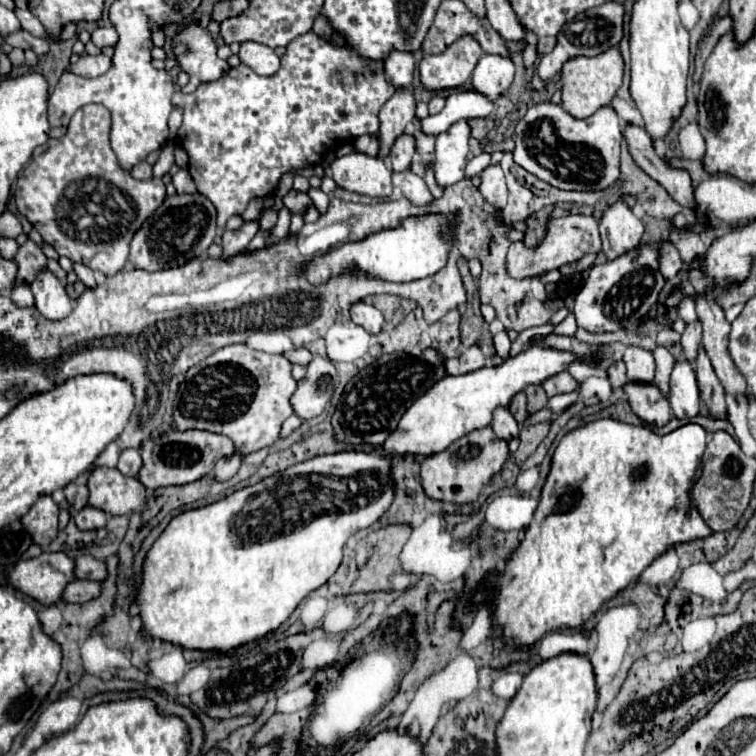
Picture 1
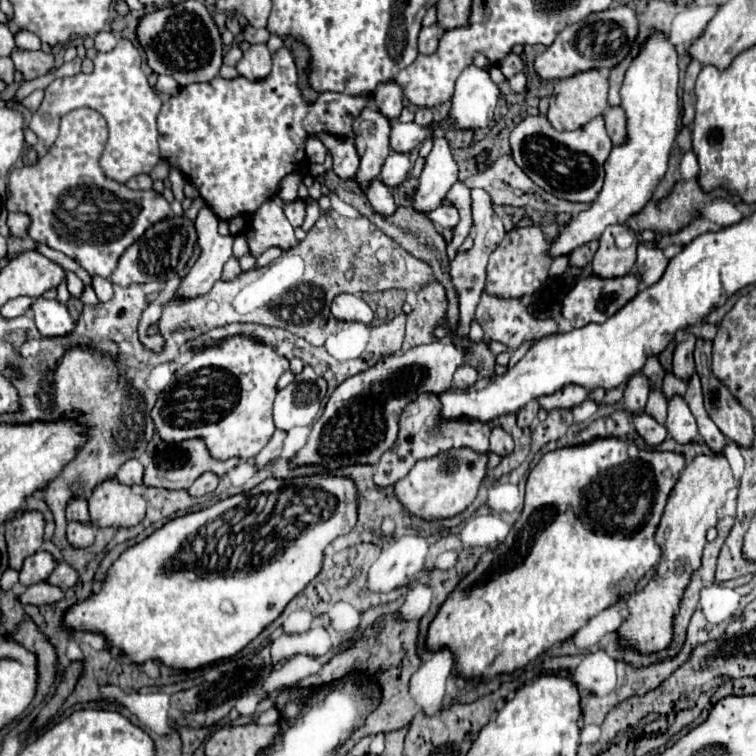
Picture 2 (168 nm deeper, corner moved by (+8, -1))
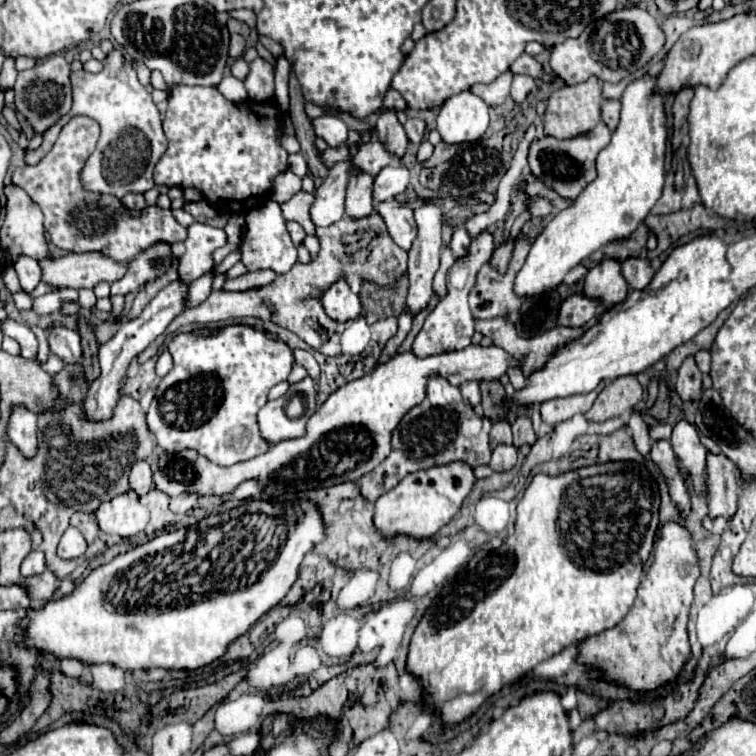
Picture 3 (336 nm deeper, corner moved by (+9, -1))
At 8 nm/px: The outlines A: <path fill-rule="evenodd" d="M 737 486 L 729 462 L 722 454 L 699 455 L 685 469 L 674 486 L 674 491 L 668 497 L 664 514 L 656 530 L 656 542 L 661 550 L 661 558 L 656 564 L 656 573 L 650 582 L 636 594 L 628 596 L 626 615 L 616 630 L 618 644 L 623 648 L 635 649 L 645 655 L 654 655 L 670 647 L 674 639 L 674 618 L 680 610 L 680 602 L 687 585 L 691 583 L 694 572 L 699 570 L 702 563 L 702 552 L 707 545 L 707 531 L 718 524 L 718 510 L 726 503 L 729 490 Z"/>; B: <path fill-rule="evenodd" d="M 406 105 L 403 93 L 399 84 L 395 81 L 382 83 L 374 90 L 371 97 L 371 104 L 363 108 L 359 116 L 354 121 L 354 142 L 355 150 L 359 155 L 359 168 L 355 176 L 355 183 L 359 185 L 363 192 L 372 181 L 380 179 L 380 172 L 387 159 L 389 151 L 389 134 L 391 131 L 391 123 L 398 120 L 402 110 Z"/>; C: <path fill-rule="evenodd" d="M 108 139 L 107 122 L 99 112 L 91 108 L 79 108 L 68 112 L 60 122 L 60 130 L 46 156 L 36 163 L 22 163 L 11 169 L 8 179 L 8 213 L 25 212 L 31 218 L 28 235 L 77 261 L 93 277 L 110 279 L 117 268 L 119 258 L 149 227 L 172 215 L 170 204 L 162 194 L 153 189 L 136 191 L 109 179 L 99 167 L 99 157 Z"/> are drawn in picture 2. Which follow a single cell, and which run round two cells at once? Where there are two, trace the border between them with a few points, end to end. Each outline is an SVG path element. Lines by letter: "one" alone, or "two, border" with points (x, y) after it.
A: one
B: two, border (371, 104), (381, 112), (391, 121)
C: one

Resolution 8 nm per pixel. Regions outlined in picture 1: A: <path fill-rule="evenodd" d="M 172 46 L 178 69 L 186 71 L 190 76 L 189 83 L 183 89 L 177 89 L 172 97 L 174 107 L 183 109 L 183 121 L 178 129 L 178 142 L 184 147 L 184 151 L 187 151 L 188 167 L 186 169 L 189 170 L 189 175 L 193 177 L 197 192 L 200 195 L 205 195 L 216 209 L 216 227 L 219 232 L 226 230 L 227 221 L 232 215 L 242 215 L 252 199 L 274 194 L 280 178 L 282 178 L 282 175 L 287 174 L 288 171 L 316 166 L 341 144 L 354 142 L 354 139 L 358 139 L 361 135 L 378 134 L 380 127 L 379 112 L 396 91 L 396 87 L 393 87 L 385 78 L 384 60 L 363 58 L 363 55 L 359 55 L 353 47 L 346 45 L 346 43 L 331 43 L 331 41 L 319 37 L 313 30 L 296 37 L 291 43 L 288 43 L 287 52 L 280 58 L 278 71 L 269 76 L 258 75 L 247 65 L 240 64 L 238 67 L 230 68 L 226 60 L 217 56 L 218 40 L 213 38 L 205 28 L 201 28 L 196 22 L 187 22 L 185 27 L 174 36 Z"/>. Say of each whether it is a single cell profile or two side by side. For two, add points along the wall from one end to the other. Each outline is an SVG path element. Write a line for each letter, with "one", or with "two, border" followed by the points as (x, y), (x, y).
A: two, border (230, 68), (217, 78), (202, 82), (190, 93), (183, 93), (180, 89)

